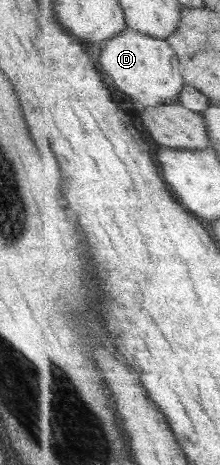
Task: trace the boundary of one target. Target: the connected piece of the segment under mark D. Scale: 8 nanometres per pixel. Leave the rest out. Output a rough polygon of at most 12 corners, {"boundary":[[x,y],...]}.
{"boundary":[[129,27],[99,63],[137,111],[177,102],[187,85],[166,39]]}

